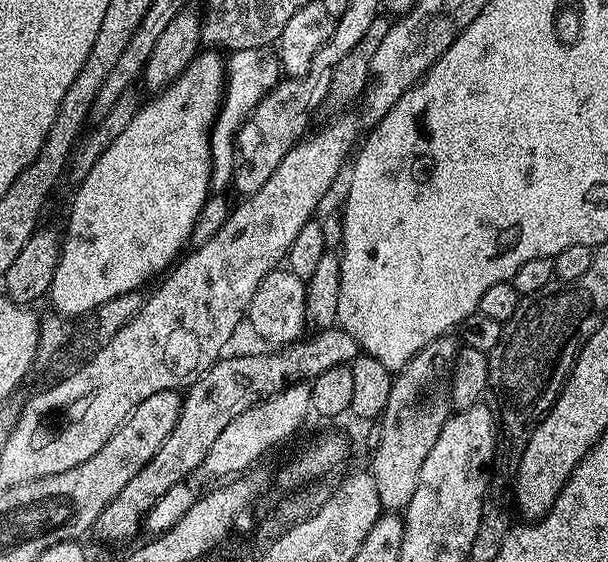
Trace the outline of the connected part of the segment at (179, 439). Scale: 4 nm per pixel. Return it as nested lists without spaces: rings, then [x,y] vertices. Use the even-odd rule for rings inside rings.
[[[333,325],[319,330],[318,335],[305,341],[295,342],[281,348],[279,355],[234,355],[223,357],[213,363],[197,381],[185,388],[180,417],[166,439],[156,449],[156,453],[142,466],[108,501],[108,505],[98,514],[98,520],[93,530],[98,531],[102,539],[111,539],[114,543],[122,543],[130,539],[144,527],[146,514],[172,489],[172,485],[183,482],[201,468],[204,457],[208,457],[208,449],[212,449],[212,441],[220,437],[220,432],[228,426],[228,421],[240,417],[244,409],[253,407],[261,399],[269,395],[276,395],[284,387],[299,381],[313,381],[317,375],[324,373],[324,369],[332,369],[336,365],[349,365],[360,354],[358,342],[343,331],[341,327]]]

